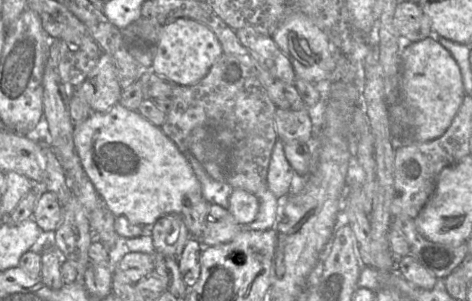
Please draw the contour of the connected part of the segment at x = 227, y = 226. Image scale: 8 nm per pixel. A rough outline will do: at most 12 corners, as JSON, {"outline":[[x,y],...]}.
{"outline":[[210,204],[203,246],[231,242],[244,228],[228,209]]}

